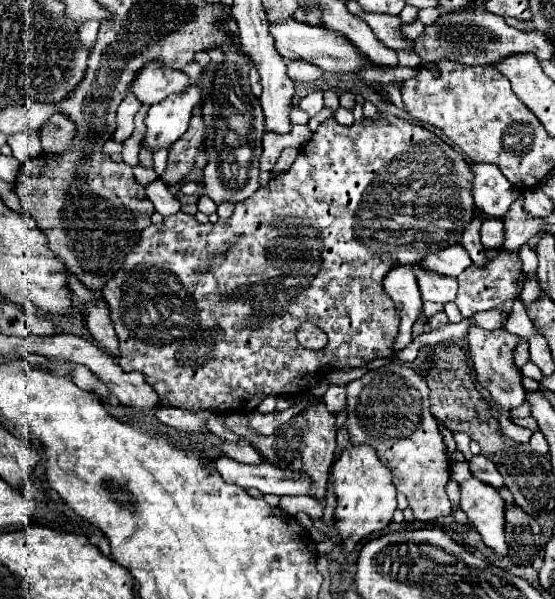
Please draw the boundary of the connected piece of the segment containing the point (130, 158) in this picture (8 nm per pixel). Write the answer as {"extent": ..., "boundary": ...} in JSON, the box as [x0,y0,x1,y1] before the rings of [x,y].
{"extent":[122,106,149,166],"boundary":[[[142,106],[134,119],[135,129],[130,138],[123,142],[122,158],[130,166],[139,163],[140,143],[146,132],[144,119],[146,118],[149,107]]]}

